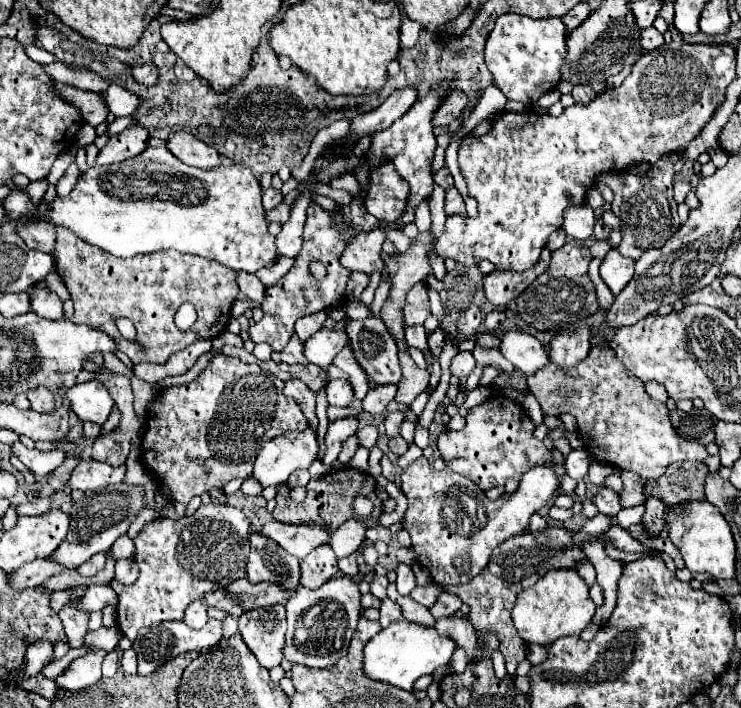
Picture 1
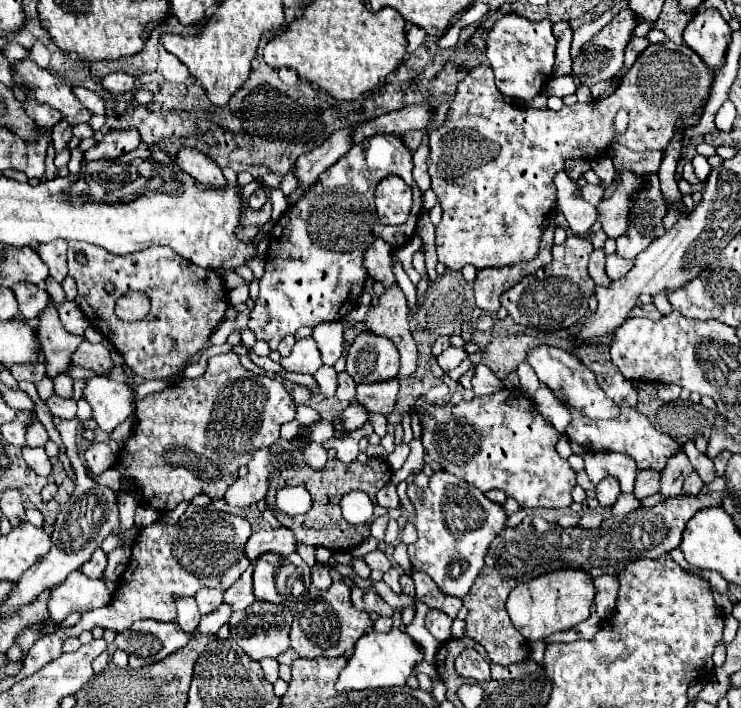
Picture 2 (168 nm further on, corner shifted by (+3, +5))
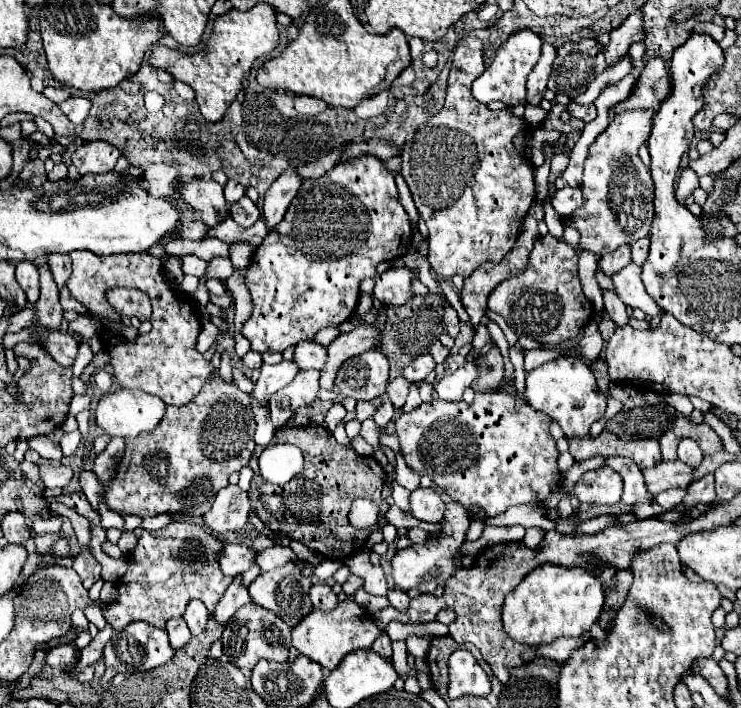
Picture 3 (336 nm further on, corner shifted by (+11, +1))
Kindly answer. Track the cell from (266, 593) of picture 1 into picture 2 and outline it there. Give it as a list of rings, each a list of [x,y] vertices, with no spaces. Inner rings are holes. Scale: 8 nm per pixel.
[[[204,588],[204,590],[198,590],[198,594],[194,596],[196,598],[196,604],[198,604],[198,610],[200,614],[210,614],[218,604],[222,604],[222,594],[220,590],[212,590],[212,588]]]

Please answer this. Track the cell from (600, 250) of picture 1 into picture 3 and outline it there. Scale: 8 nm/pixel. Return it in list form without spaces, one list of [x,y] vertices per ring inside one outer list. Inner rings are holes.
[[[602,290],[604,299],[604,310],[609,314],[610,318],[617,326],[625,326],[629,324],[626,319],[626,305],[612,290]]]

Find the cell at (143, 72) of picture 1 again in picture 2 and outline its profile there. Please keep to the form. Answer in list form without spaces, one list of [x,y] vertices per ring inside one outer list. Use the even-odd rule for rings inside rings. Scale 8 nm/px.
[[[114,72],[114,74],[108,74],[100,80],[102,88],[108,90],[112,96],[116,94],[122,94],[122,92],[128,92],[128,90],[134,90],[136,86],[136,78],[130,76],[130,74],[124,74],[124,72]]]

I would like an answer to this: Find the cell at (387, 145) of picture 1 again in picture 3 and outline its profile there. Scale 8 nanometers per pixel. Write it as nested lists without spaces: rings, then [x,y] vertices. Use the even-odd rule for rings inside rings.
[[[358,156],[336,164],[328,174],[316,180],[304,180],[298,196],[292,200],[284,220],[276,224],[252,256],[246,272],[246,284],[252,294],[254,312],[242,326],[242,336],[250,340],[252,350],[286,350],[300,340],[310,340],[326,326],[338,326],[348,320],[358,304],[360,280],[374,278],[376,266],[384,260],[404,256],[412,246],[412,224],[400,204],[394,172],[376,156]]]

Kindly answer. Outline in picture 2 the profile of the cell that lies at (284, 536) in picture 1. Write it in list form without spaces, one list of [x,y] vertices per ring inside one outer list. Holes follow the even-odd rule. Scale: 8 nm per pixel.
[[[288,528],[258,530],[258,532],[252,532],[252,536],[248,538],[244,552],[248,560],[258,560],[266,552],[288,556],[290,552],[294,552],[294,546],[296,546],[296,538]]]

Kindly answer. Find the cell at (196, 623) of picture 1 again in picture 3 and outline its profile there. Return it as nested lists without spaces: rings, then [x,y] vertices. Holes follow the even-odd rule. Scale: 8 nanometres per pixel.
[[[182,616],[168,620],[168,622],[166,622],[166,632],[168,632],[168,636],[170,636],[170,644],[172,644],[174,650],[182,648],[182,646],[184,646],[186,642],[190,642],[190,638],[192,638],[192,634],[190,634],[190,630],[188,630],[188,626],[186,626],[186,622],[184,622]]]

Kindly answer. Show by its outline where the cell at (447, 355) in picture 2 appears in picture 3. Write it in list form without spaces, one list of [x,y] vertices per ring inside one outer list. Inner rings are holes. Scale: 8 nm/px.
[[[424,354],[424,356],[418,356],[414,362],[410,362],[410,364],[406,366],[402,376],[404,376],[406,380],[418,382],[418,380],[424,380],[434,368],[436,368],[436,362],[434,362],[432,354]]]

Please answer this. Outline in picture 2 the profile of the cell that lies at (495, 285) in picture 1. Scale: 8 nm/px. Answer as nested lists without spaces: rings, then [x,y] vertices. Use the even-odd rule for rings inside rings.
[[[548,220],[544,224],[546,228],[542,230],[542,248],[538,256],[532,262],[518,262],[512,266],[504,268],[488,268],[488,270],[478,270],[476,282],[474,282],[474,298],[476,306],[488,314],[496,314],[500,308],[500,294],[504,290],[512,288],[516,282],[520,282],[524,276],[536,272],[540,266],[546,266],[552,260],[552,234],[554,234],[554,224]]]

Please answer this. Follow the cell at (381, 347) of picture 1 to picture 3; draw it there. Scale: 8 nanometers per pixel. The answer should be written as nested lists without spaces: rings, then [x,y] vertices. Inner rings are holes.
[[[374,348],[358,354],[340,366],[336,386],[344,396],[356,400],[374,400],[386,392],[388,384],[388,360]]]

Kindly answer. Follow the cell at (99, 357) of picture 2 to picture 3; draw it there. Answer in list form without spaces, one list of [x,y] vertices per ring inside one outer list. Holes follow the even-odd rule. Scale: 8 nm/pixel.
[[[42,330],[40,332],[42,336],[42,344],[44,348],[48,350],[48,354],[64,368],[70,368],[76,354],[78,354],[78,348],[80,344],[70,336],[70,334],[62,334],[62,332],[48,332],[48,330]]]

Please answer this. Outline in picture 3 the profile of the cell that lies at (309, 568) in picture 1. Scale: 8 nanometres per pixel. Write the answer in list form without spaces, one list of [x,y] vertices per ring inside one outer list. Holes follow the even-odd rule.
[[[314,582],[308,594],[310,594],[312,606],[314,606],[314,608],[320,608],[320,610],[324,610],[324,612],[332,610],[332,608],[338,604],[338,598],[336,598],[336,594],[332,592],[332,588],[330,588],[328,582]]]

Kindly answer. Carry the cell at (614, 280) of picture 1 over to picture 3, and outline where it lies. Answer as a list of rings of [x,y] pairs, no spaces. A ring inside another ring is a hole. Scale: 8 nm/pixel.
[[[628,264],[624,270],[612,274],[612,284],[614,292],[618,298],[628,306],[628,308],[640,308],[646,316],[658,316],[662,314],[660,306],[648,296],[642,280],[640,280],[642,268],[638,264]]]

